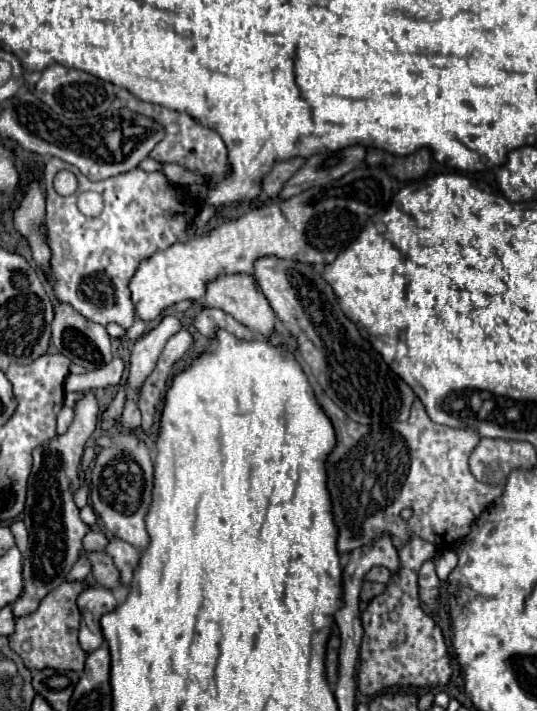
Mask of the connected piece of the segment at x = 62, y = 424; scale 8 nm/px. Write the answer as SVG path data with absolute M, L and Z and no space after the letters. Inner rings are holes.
M64 406L64 408L60 410L60 414L58 414L58 434L64 434L64 428L70 426L72 416L74 416L74 410L72 410L72 408Z

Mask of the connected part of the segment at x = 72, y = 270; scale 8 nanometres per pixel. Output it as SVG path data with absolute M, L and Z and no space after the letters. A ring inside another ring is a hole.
M48 158L44 182L46 182L46 190L48 190L46 230L48 230L48 244L52 248L54 294L56 294L56 298L62 300L62 302L68 302L74 310L78 310L82 316L86 316L92 322L98 322L102 326L106 326L108 322L116 322L122 328L130 328L132 322L136 320L136 312L134 312L134 304L130 300L128 280L132 278L140 260L152 256L154 252L160 252L168 246L172 246L176 242L188 240L186 226L194 220L194 216L198 212L198 204L192 202L192 200L178 200L174 186L166 180L166 176L162 172L144 172L140 168L112 176L112 178L106 178L106 180L90 182L84 174L80 174L80 170L76 170L76 166L68 164L60 158ZM58 170L70 170L70 172L76 174L78 190L72 196L60 196L52 188L52 180L54 180ZM86 190L94 190L104 198L104 210L98 218L84 216L76 206L80 192L86 192ZM124 216L126 216L126 234L112 234L112 220L114 220L114 224L118 224L118 220L122 224Z

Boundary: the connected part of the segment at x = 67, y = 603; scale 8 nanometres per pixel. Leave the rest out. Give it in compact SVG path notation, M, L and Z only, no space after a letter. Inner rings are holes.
M62 582L56 590L52 590L38 606L36 612L16 618L16 632L8 640L12 642L12 650L24 660L28 670L84 670L86 652L78 644L78 626L80 626L80 610L76 606L76 596L82 592L86 584L82 582ZM24 642L30 642L30 652L24 650Z

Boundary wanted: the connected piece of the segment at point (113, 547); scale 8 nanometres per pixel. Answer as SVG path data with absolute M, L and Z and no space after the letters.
M108 540L108 544L106 544L106 548L104 548L104 552L114 560L114 566L118 568L118 572L120 572L120 582L122 582L122 586L130 586L130 580L132 580L132 570L134 570L134 566L138 564L138 560L140 560L140 550L138 548L134 548L134 546L130 546L128 542L124 542L124 540Z

